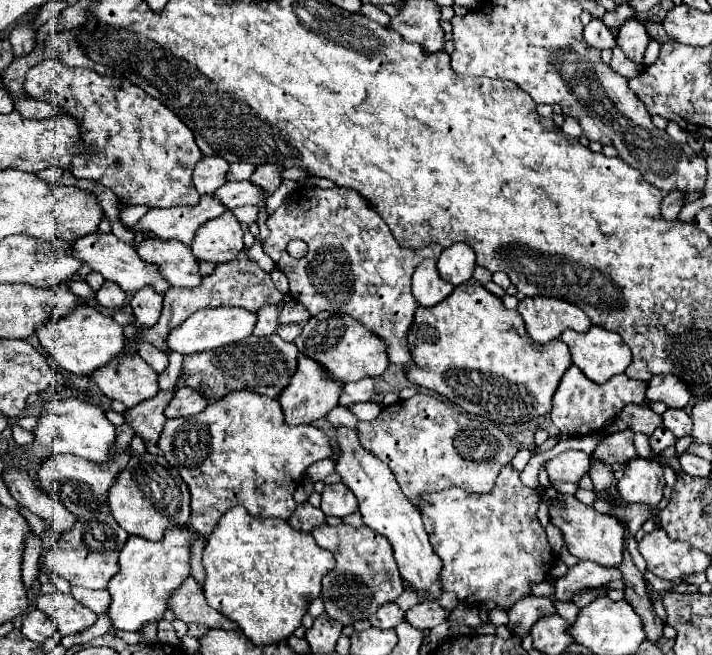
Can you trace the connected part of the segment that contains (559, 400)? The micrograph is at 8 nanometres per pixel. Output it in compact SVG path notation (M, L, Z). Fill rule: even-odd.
M571 365L565 371L565 375L563 375L563 379L559 383L559 389L553 395L551 419L553 419L555 427L563 435L581 437L581 435L587 435L587 433L595 433L595 431L603 429L603 425L609 419L615 419L625 405L629 405L629 403L643 403L645 401L645 391L647 391L647 383L645 381L629 379L627 375L615 375L607 383L597 385L597 383L589 381L581 373L581 369Z

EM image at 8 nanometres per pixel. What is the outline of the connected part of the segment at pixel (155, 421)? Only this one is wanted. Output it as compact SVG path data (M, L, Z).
M175 389L161 391L153 399L141 401L139 405L123 411L125 423L135 431L135 435L139 435L143 439L147 451L153 455L161 453L161 449L157 447L157 439L161 435L163 423L167 421L163 415L163 409L171 401L173 393L175 393Z

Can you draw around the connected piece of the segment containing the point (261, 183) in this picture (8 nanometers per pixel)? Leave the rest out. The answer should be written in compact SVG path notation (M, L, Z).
M261 165L261 167L257 167L257 171L251 175L251 183L253 185L257 185L257 187L261 187L263 189L263 193L265 193L265 197L269 197L269 195L273 195L273 191L281 185L281 173L283 169L277 169L275 165Z

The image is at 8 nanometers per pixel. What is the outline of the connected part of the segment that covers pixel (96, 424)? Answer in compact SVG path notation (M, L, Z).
M51 399L39 415L39 425L33 435L35 441L31 447L19 449L19 453L25 455L21 459L29 463L45 461L55 453L73 453L95 463L105 463L111 457L111 447L115 445L115 427L107 421L103 409L81 399Z

